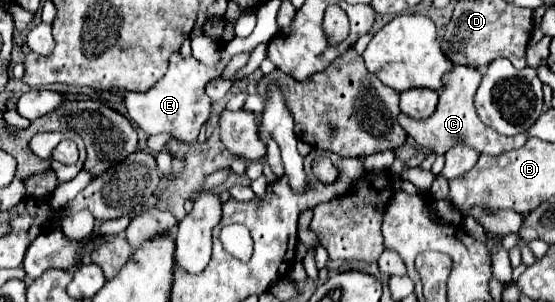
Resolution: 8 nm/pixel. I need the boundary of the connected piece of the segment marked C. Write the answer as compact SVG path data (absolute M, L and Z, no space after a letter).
M455 67L453 71L447 73L447 77L443 77L443 89L441 89L435 113L429 119L411 119L409 115L401 113L399 119L397 119L399 125L405 129L405 133L409 137L413 137L413 141L419 147L425 147L425 149L429 149L437 155L445 155L455 145L469 145L477 153L489 153L489 155L497 155L501 151L521 147L527 141L525 133L505 137L505 135L485 127L477 119L477 113L475 113L475 107L473 107L473 95L475 95L475 91L481 83L481 75L483 75L481 71L473 71L471 67Z

